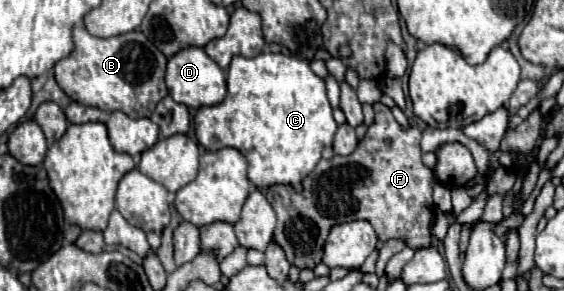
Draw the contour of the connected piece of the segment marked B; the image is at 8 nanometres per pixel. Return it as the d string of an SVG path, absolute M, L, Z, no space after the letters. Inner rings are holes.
M78 23L72 39L74 51L54 65L56 81L70 99L104 111L124 111L128 117L138 119L150 117L156 103L168 95L164 83L168 59L144 33L130 31L102 39L90 35L84 23Z

